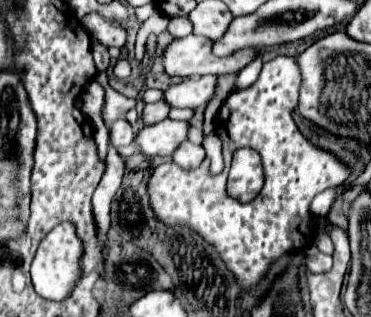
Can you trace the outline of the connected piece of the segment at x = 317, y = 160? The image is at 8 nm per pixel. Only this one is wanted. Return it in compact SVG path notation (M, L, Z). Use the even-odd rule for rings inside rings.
M277 56L271 62L265 62L259 80L251 88L231 94L219 110L217 134L223 142L225 170L213 176L209 172L209 160L197 170L183 170L173 162L167 162L155 168L149 182L149 198L155 216L165 224L185 224L199 232L217 248L243 288L255 286L267 272L271 260L295 250L297 244L293 244L291 234L297 228L297 216L301 222L307 218L311 224L311 200L325 188L337 186L349 176L349 170L341 162L331 154L313 148L297 130L291 114L299 104L299 86L301 70L297 58ZM239 148L257 148L265 172L263 190L247 206L231 200L225 192L229 164Z

